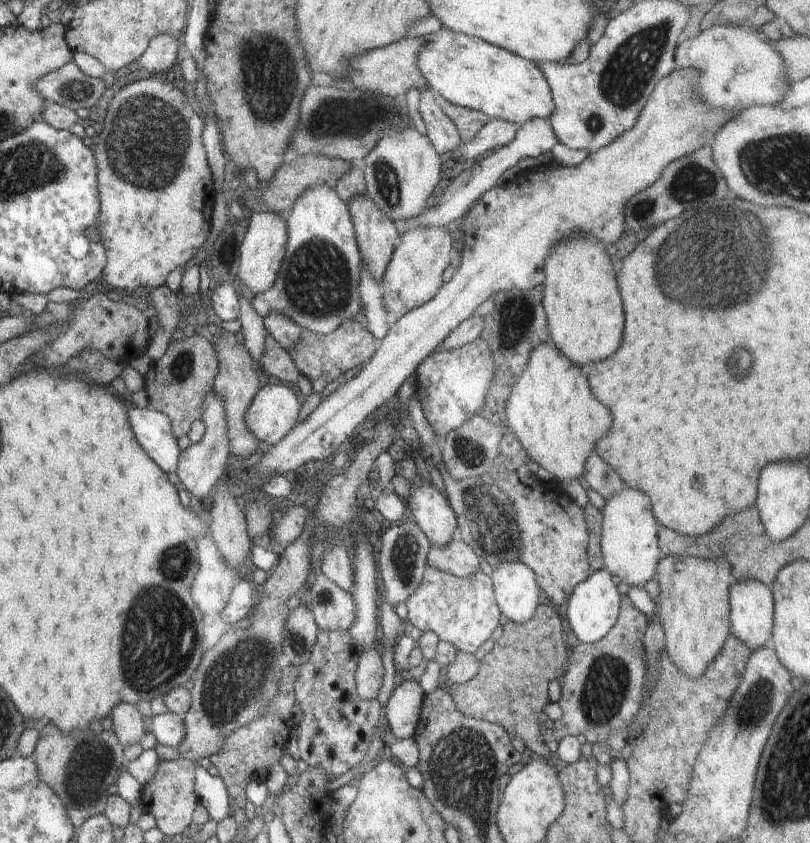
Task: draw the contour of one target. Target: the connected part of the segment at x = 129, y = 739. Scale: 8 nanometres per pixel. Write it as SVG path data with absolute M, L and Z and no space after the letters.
M120 704L114 706L111 713L114 734L122 742L122 746L132 746L140 743L146 729L144 728L143 716L134 704Z

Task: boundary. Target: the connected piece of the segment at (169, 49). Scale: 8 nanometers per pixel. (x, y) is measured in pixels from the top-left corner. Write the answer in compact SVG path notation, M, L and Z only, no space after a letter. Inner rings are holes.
M158 34L150 40L145 53L127 67L125 71L132 67L146 68L152 74L169 76L177 70L176 59L178 54L179 39L172 38L170 34Z

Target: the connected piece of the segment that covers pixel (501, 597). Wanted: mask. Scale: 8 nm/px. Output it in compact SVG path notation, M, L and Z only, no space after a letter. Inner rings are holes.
M518 561L500 562L491 575L493 590L498 608L507 621L522 624L534 616L538 603L543 600L542 590L536 576L528 566Z

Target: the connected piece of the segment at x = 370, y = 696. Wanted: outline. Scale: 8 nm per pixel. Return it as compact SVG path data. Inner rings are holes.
M377 646L366 648L360 653L355 672L356 692L360 700L374 700L382 688L384 664Z

